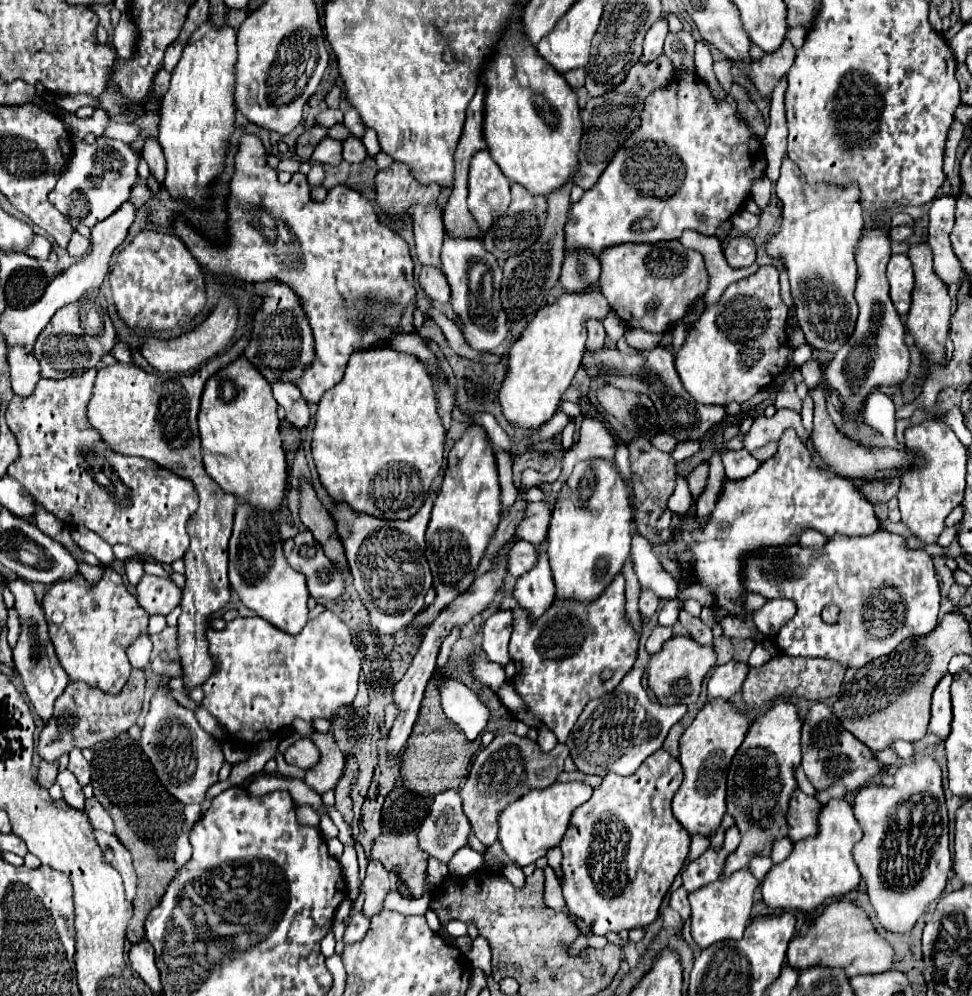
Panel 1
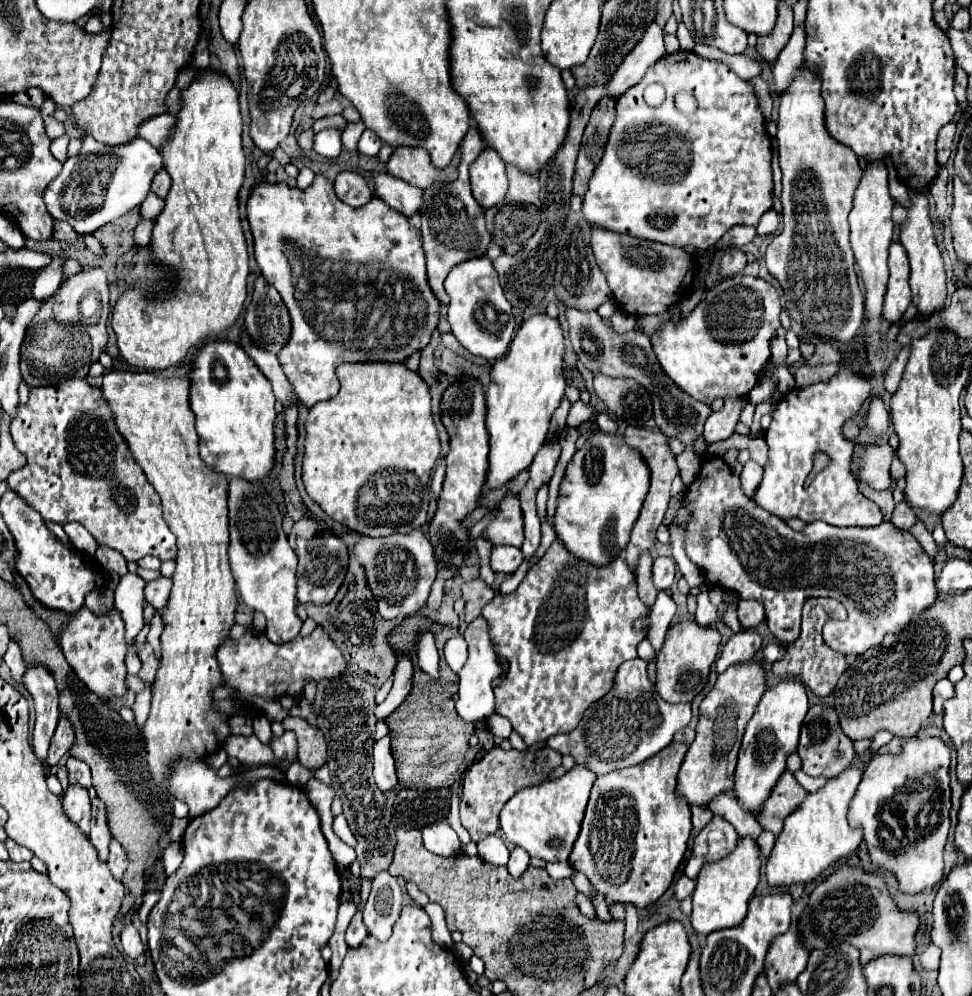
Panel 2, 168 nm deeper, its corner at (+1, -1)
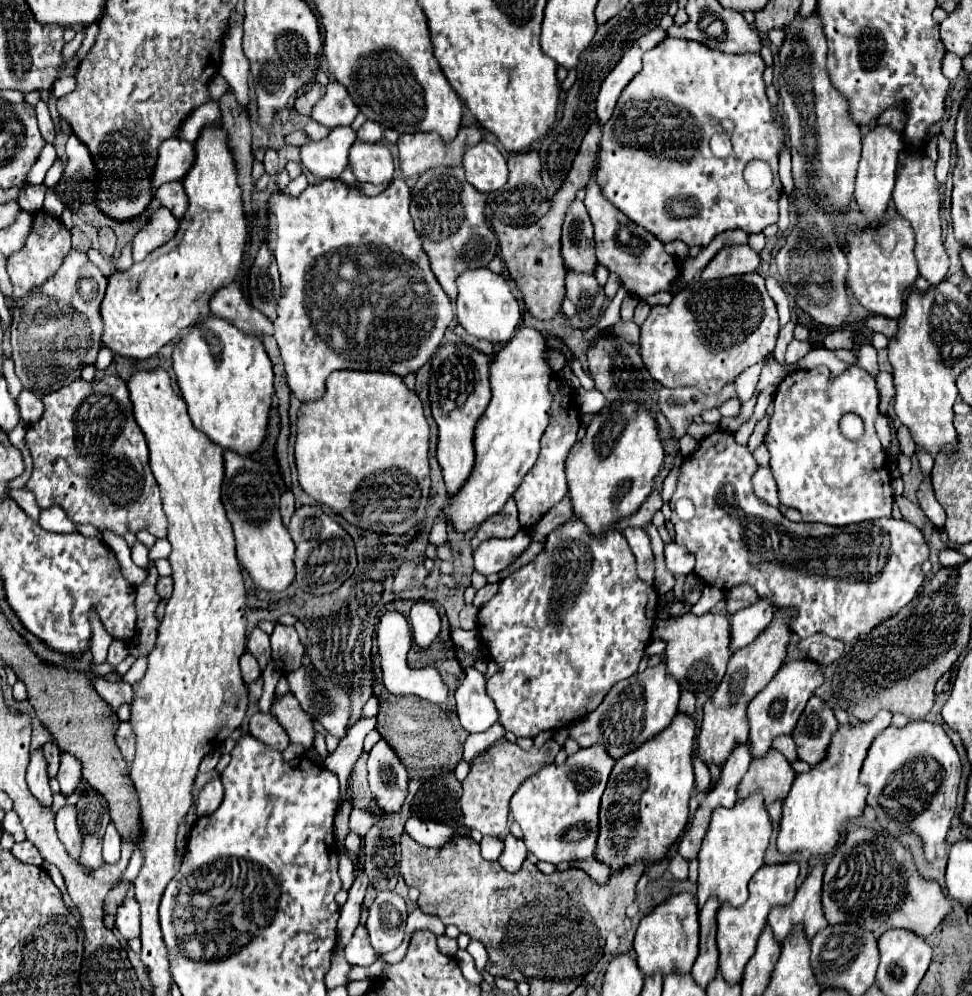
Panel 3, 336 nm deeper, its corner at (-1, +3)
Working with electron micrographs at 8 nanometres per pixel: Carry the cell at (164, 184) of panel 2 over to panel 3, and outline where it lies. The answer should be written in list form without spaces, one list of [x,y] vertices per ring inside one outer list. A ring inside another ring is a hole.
[[[164,183],[164,185],[156,191],[156,199],[158,199],[164,207],[168,207],[176,219],[180,219],[180,217],[184,215],[186,205],[188,205],[188,199],[186,199],[186,193],[184,193],[182,183]]]

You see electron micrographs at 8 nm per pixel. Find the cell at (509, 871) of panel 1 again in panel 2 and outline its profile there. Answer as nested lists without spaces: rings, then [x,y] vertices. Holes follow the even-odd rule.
[[[514,847],[510,851],[510,859],[508,859],[508,865],[506,865],[508,873],[512,877],[520,877],[528,869],[528,865],[530,865],[530,855],[522,847]]]

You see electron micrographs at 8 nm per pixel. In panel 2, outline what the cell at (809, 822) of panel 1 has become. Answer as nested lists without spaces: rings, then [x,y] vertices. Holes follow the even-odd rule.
[[[786,769],[778,779],[778,783],[772,787],[766,803],[754,817],[758,819],[762,829],[768,829],[774,835],[778,835],[782,831],[782,823],[786,815],[790,815],[802,803],[804,797],[806,797],[806,791]]]

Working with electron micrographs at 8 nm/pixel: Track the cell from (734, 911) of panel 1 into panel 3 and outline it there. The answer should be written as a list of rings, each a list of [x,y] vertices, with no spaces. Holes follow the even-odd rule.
[[[750,795],[748,799],[738,799],[736,807],[724,809],[718,807],[712,813],[712,821],[708,833],[702,841],[702,849],[698,853],[700,875],[698,875],[698,909],[714,897],[720,905],[730,903],[732,907],[740,907],[748,899],[748,883],[756,875],[756,871],[764,865],[764,853],[770,843],[772,823],[768,811],[762,805],[760,795]]]

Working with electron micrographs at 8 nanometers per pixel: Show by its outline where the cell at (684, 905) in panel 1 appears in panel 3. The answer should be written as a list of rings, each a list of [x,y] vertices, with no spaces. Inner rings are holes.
[[[680,855],[670,859],[670,867],[668,869],[674,875],[674,879],[678,879],[678,881],[684,881],[688,877],[688,861],[684,857],[680,857]]]

